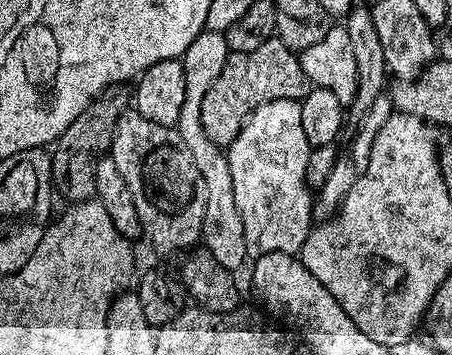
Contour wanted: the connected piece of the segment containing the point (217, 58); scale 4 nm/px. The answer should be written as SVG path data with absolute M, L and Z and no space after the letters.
M203 30L180 58L186 75L186 90L184 110L180 110L176 127L180 138L184 138L188 150L192 150L192 158L196 158L196 170L200 170L200 178L204 178L206 205L204 206L201 243L205 251L210 252L212 258L216 258L216 262L220 262L220 266L224 266L229 272L237 273L238 268L245 266L246 260L248 264L244 222L236 206L236 190L232 190L232 170L228 166L226 152L218 147L213 135L210 137L206 133L205 122L207 121L204 119L206 95L212 82L220 78L220 70L224 70L224 62L230 57L231 51L226 41L225 31L210 31Z

